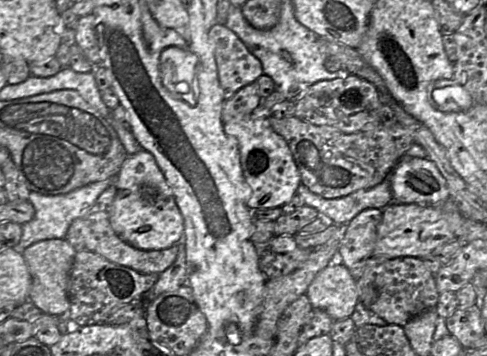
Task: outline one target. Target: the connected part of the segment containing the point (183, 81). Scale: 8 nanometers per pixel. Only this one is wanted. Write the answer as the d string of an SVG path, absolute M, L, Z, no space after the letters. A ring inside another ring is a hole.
M168 47L161 52L160 70L162 83L170 94L195 106L199 95L197 56L179 47Z

